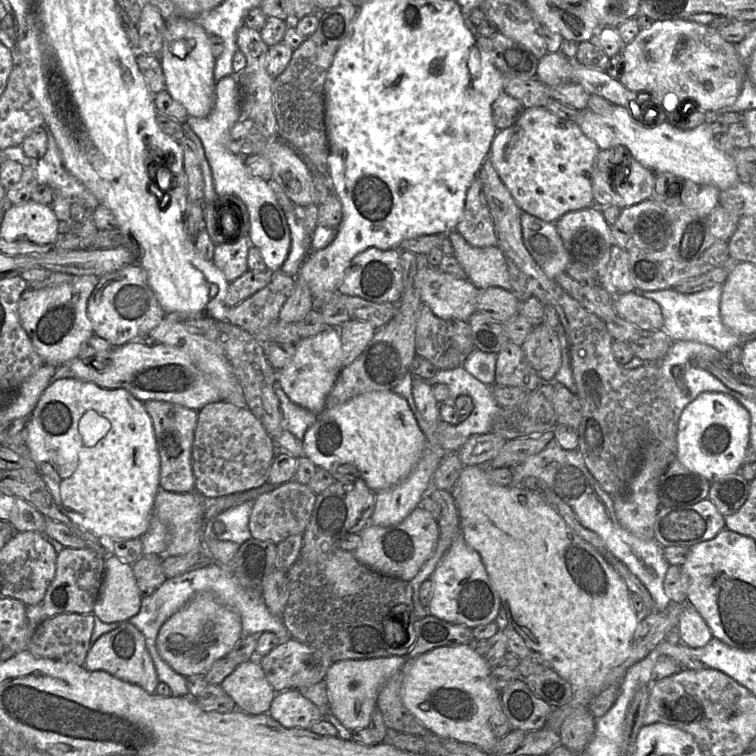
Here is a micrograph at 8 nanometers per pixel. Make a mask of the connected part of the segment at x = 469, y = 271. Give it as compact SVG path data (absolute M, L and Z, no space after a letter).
M456 231L450 238L454 247L454 257L465 271L466 279L479 289L500 287L511 289L509 271L505 257L497 246L474 247Z

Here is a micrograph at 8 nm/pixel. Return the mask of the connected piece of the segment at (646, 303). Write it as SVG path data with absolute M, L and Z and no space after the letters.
M631 291L613 297L616 313L642 331L656 331L664 324L660 305L652 299L642 296L638 291Z

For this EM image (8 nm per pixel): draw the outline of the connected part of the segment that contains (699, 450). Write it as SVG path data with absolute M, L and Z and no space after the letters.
M702 392L681 413L675 457L691 472L714 482L738 472L749 441L749 412L728 394Z

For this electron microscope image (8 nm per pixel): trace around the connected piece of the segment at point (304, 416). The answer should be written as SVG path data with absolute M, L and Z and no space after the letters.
M276 381L273 391L279 400L284 428L303 441L306 431L315 423L317 414L293 403Z

